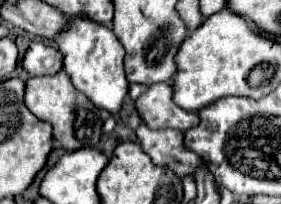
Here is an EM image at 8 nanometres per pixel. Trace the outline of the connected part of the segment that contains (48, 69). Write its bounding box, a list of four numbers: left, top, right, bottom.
[23,42,63,76]

